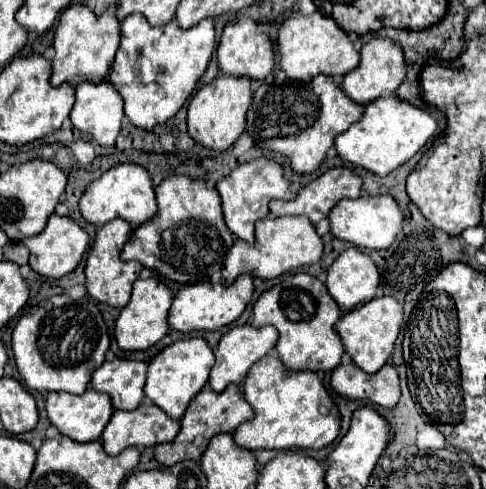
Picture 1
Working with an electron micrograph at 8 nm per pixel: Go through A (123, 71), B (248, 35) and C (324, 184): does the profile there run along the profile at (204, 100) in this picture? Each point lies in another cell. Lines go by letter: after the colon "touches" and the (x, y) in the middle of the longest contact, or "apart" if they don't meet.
A: touches (191, 95)
B: touches (238, 76)
C: apart

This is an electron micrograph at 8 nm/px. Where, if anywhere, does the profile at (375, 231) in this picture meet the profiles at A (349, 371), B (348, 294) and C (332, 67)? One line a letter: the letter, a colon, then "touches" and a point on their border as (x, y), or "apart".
A: apart
B: touches (359, 248)
C: apart

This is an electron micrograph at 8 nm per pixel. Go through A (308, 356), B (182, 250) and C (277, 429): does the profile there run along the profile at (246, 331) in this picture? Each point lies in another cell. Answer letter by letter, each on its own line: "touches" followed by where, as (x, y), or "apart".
A: touches (272, 326)
B: apart
C: touches (254, 363)

